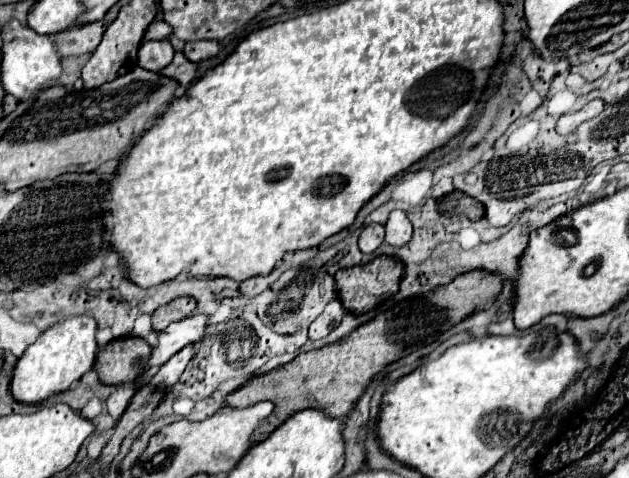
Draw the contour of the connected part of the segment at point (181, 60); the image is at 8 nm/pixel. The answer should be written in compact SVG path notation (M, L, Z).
M175 52L171 64L167 68L163 68L159 74L167 76L167 78L173 78L173 80L179 80L181 86L191 86L195 82L197 64L189 62L181 52Z

